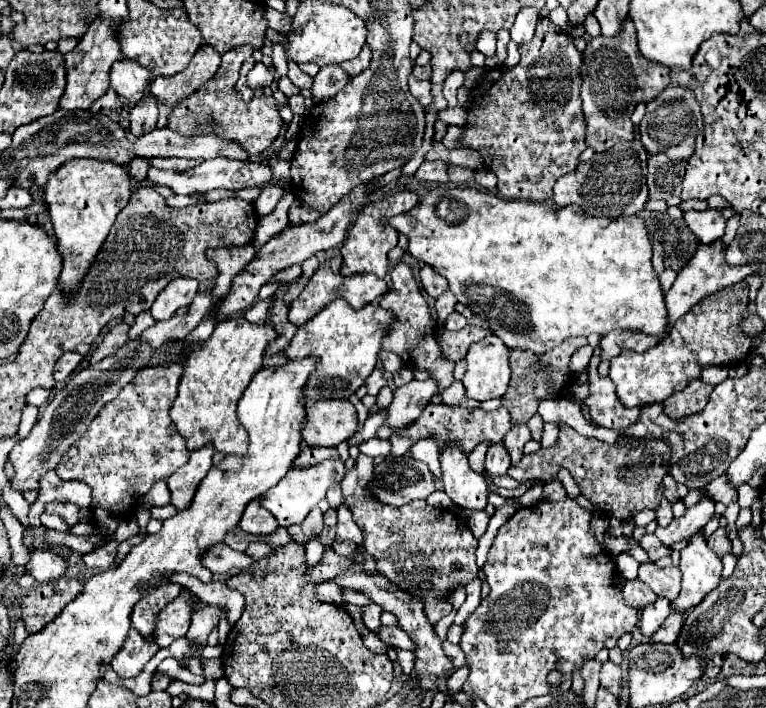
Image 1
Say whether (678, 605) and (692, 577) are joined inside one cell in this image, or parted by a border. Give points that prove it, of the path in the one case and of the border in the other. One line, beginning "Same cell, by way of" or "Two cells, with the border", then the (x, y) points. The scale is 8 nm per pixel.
Same cell, by way of (693, 593)

